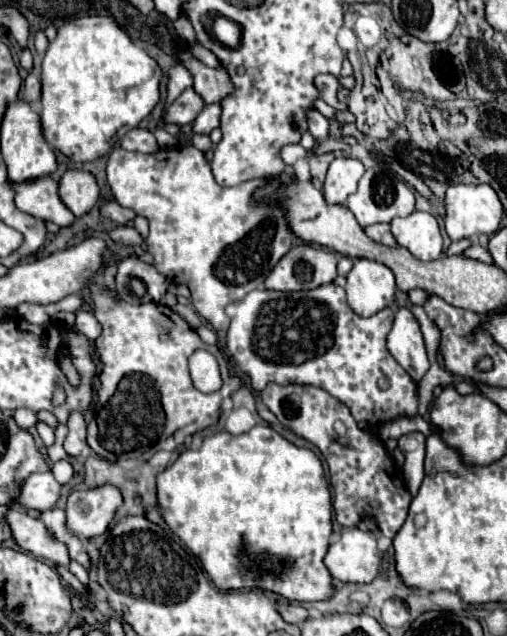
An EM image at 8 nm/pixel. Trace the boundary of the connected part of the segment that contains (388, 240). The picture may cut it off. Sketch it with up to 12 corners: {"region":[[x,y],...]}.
{"region":[[375,223],[365,227],[373,241],[395,247],[389,223]]}

